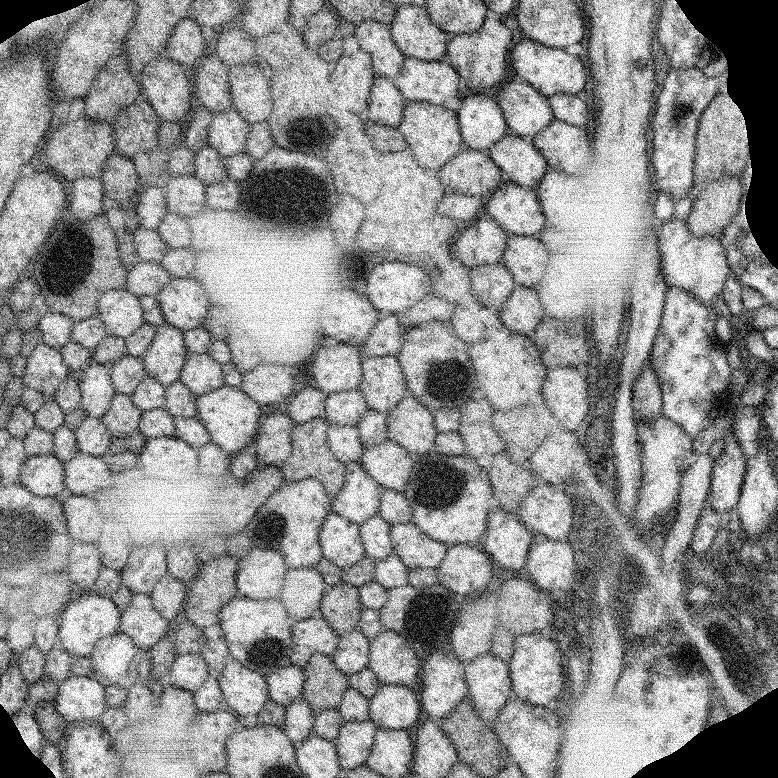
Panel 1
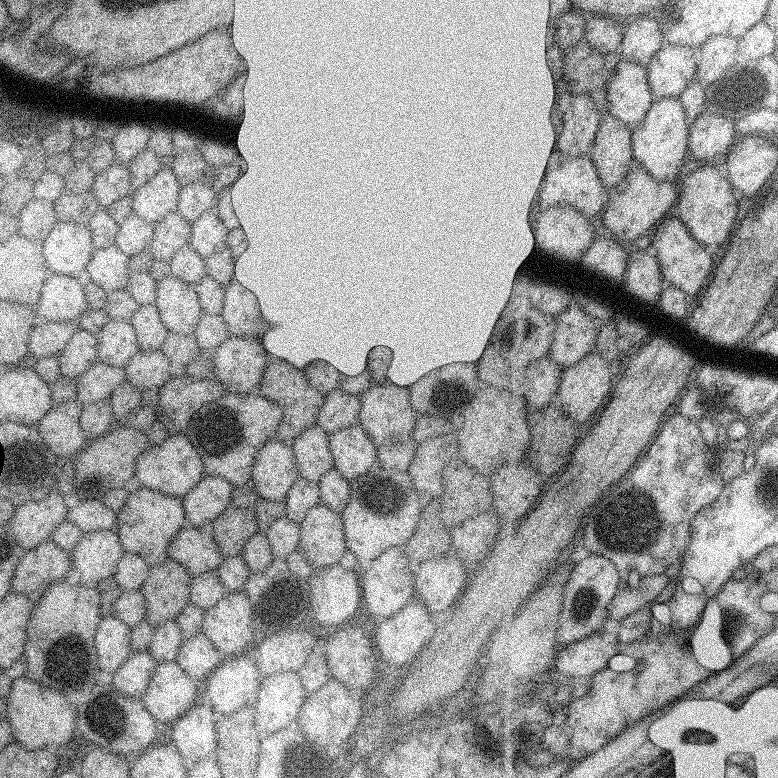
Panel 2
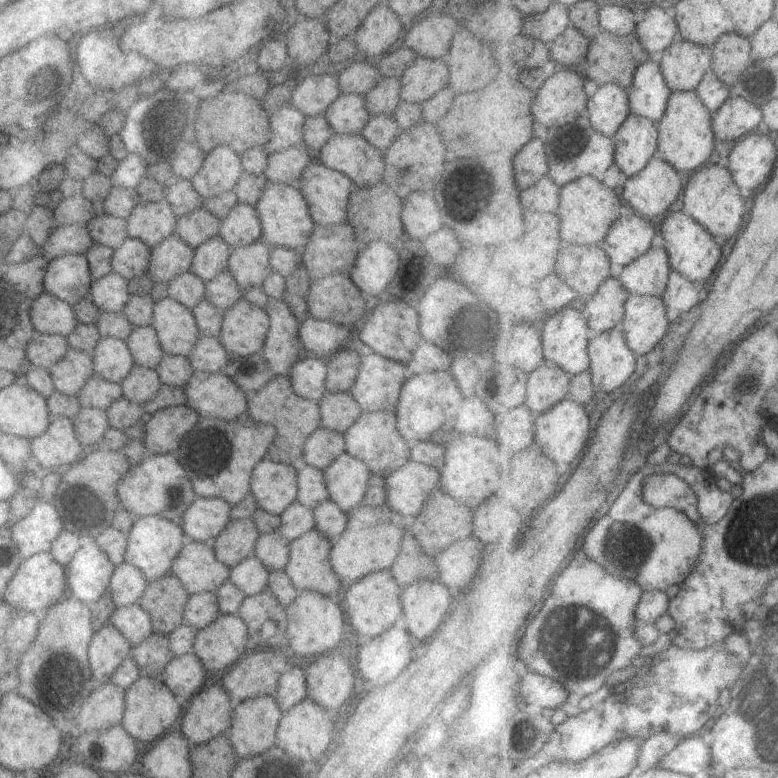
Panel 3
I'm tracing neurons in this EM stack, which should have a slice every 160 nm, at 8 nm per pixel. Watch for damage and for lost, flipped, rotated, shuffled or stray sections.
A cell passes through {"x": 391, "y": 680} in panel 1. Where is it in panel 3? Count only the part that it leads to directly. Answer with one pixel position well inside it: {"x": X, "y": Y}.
{"x": 219, "y": 646}

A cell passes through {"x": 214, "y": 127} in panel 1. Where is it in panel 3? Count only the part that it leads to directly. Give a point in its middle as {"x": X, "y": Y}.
{"x": 426, "y": 77}

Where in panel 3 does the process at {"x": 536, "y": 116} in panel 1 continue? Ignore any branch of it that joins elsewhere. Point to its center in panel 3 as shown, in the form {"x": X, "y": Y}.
{"x": 648, "y": 275}

